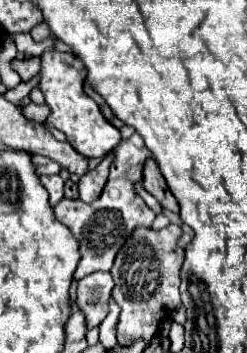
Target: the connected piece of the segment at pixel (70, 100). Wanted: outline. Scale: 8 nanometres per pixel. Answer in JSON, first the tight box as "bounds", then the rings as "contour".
{"bounds":[40,51,120,157],"contour":[[[46,51],[42,55],[42,69],[40,69],[40,89],[46,97],[46,103],[52,109],[50,119],[46,121],[46,127],[56,127],[66,135],[66,141],[84,157],[106,157],[120,141],[120,131],[112,127],[104,115],[100,113],[98,105],[84,93],[82,85],[86,79],[86,67],[84,63],[74,57],[74,53],[62,53],[62,51]]]}

